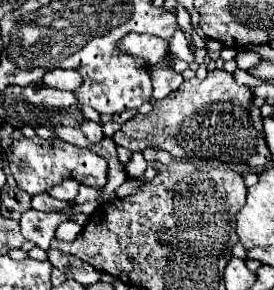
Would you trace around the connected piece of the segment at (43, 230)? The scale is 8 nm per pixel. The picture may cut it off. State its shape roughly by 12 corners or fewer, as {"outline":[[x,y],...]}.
{"outline":[[83,213],[21,215],[21,235],[47,251],[59,223],[87,223]]}

